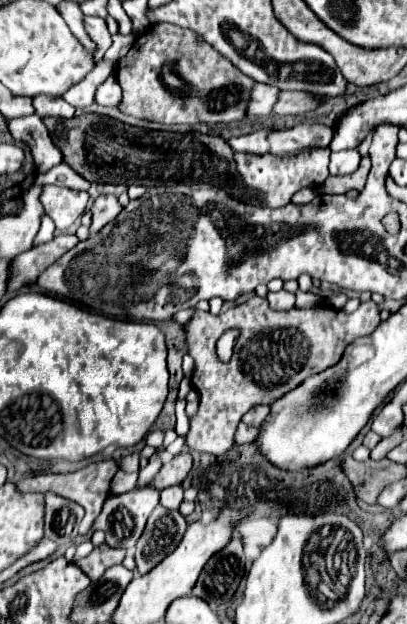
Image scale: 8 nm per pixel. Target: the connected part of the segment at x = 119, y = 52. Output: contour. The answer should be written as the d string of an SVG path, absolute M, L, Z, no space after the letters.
M120 33L112 35L112 45L110 49L106 51L106 57L104 59L110 59L110 61L118 61L128 49L130 49L130 43L134 41L134 37L124 37Z

